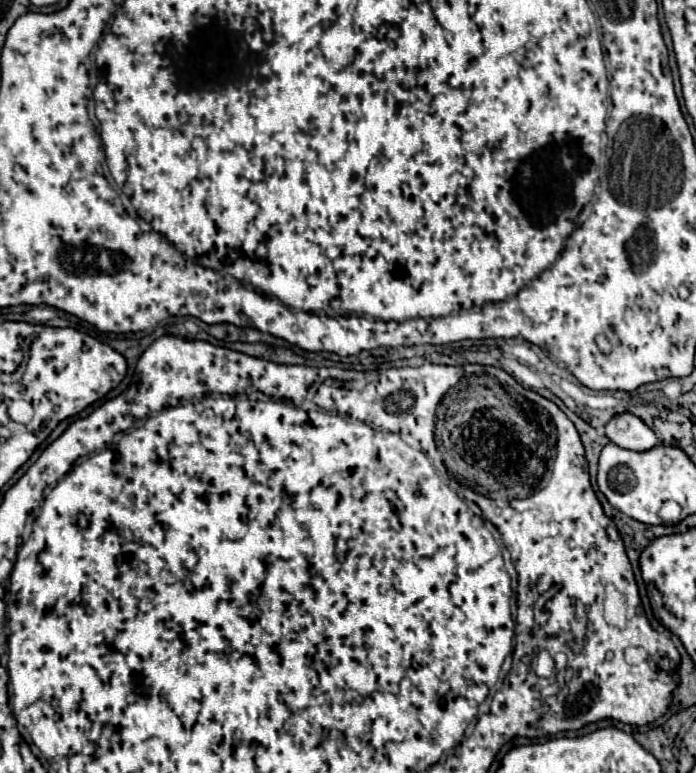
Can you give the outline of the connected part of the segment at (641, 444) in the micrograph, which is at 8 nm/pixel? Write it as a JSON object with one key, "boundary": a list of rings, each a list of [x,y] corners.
{"boundary":[[[630,413],[616,415],[606,425],[606,435],[618,447],[630,449],[630,451],[638,451],[638,453],[660,445],[656,433],[640,417],[630,415]]]}

